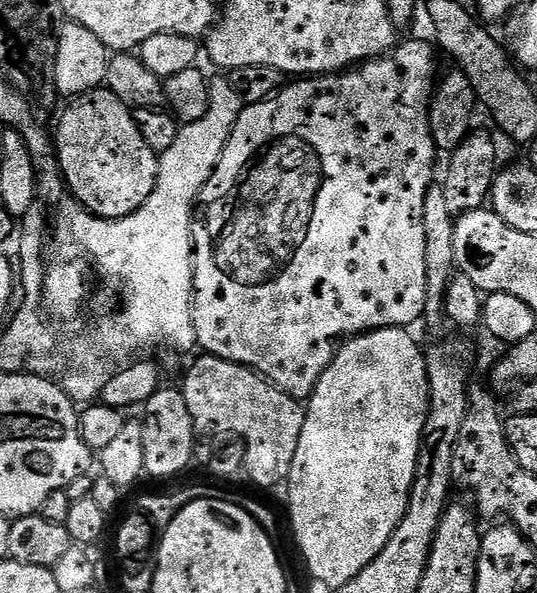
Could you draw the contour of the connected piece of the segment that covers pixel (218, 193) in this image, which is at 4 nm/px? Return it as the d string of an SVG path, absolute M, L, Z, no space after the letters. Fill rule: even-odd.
M428 41L428 42L429 42L429 43L427 43L427 42L407 42L407 43L405 43L405 44L404 44L404 46L403 46L403 43L402 43L402 44L399 44L399 45L396 45L396 47L395 47L395 49L394 49L394 50L392 50L392 51L391 51L391 53L390 53L390 54L388 54L388 55L386 55L386 56L384 56L384 57L382 57L382 58L373 58L373 59L371 59L371 61L369 61L369 62L365 62L365 63L362 63L362 65L360 65L360 66L359 66L359 67L358 67L358 68L352 68L352 69L350 69L350 70L348 70L348 71L346 71L346 72L340 72L340 73L337 73L337 74L332 74L332 75L330 75L330 76L311 76L311 77L308 77L308 78L307 78L307 79L306 79L306 80L295 80L295 81L292 81L292 82L295 82L295 83L293 83L293 84L292 84L292 86L291 86L291 83L290 83L290 84L287 84L287 85L284 85L284 87L283 87L283 89L282 89L282 90L280 90L280 91L278 91L278 93L276 93L276 94L275 94L275 95L274 95L274 96L272 96L272 97L269 97L269 98L264 98L264 99L263 99L263 101L262 101L262 102L253 102L253 103L250 103L250 104L247 104L247 105L244 105L244 106L243 106L243 107L242 107L242 109L240 109L240 112L239 112L239 118L238 118L238 119L237 119L237 121L236 121L236 122L235 122L235 126L234 126L234 128L232 128L232 130L231 130L231 135L230 135L230 136L229 136L229 140L228 140L228 141L227 141L227 143L226 143L226 144L225 144L225 148L224 148L224 149L223 149L223 151L222 151L222 152L221 152L221 156L220 156L220 157L219 157L219 163L217 163L217 164L216 164L216 166L215 166L215 171L214 171L214 172L213 172L213 176L212 176L212 177L211 177L211 178L210 178L210 180L209 180L209 181L207 181L207 183L206 183L206 184L205 184L205 185L203 185L203 193L202 193L202 195L201 195L201 198L202 198L202 201L204 201L204 200L205 200L205 201L207 201L207 203L205 203L205 204L204 204L204 206L203 206L203 203L202 203L202 206L201 206L201 214L202 214L202 210L203 210L203 227L201 227L201 228L200 228L200 230L199 230L199 227L198 227L198 229L196 229L196 230L195 230L195 231L194 231L194 234L193 234L193 257L194 257L194 260L195 260L195 300L194 300L194 303L193 303L193 305L194 305L194 308L195 308L195 341L196 341L196 343L198 343L198 345L199 345L199 346L200 346L200 347L202 347L202 346L204 346L204 347L203 347L203 348L202 348L202 349L203 349L203 350L204 350L204 351L206 351L206 353L209 353L209 354L212 354L212 355L213 355L213 357L214 357L214 358L220 358L220 359L221 359L221 360L229 360L229 361L230 361L230 362L235 362L235 363L236 363L236 364L237 364L237 365L239 365L239 366L249 366L249 367L251 367L251 369L252 369L252 370L254 370L254 371L255 371L255 373L257 373L257 374L261 374L261 375L263 375L263 377L264 377L264 378L266 378L266 379L267 379L267 381L269 381L269 382L271 382L271 383L272 383L272 384L274 384L274 386L276 386L276 387L277 387L277 388L278 388L278 390L283 390L283 391L285 391L285 393L286 393L286 394L287 394L287 395L288 395L288 396L290 396L290 397L291 397L291 398L297 398L297 399L300 399L300 400L306 400L306 399L308 399L308 398L310 398L310 397L311 397L311 393L313 393L313 392L314 392L314 390L315 390L315 385L316 385L316 384L317 384L317 380L318 380L318 379L319 379L319 378L320 378L320 376L321 376L321 375L322 375L322 374L323 374L323 373L324 373L324 372L325 372L325 368L326 368L326 367L327 367L327 366L328 366L328 365L329 365L329 363L330 363L330 362L331 362L331 361L332 361L332 360L333 360L333 359L334 359L334 358L335 358L335 352L336 352L336 349L337 349L337 343L338 343L338 342L339 342L339 341L340 341L340 340L343 340L343 339L346 339L346 338L347 338L347 337L348 337L348 336L358 336L358 335L361 335L361 334L365 334L365 333L368 333L368 332L370 332L370 331L373 331L373 330L381 330L381 329L384 329L384 328L411 328L411 325L413 325L413 324L414 324L414 322L415 322L415 321L417 321L417 320L418 320L418 318L419 318L419 321L420 321L420 319L422 319L422 318L423 318L423 317L424 317L424 313L423 313L423 309L424 309L424 308L425 308L425 300L426 300L426 299L427 299L427 281L426 281L426 280L425 280L425 220L424 220L424 219L423 219L423 217L424 217L424 216L425 216L425 196L426 196L426 195L427 195L427 186L426 186L426 185L425 185L425 181L424 181L424 182L423 182L423 166L422 166L422 164L421 164L421 163L419 163L419 150L418 150L418 148L417 148L417 147L415 147L415 146L403 146L403 138L415 138L415 137L417 137L417 136L418 136L418 134L419 134L419 130L423 130L423 131L426 131L426 130L427 130L427 129L428 129L428 126L429 126L429 107L430 107L430 105L431 105L431 100L432 100L432 97L433 97L433 95L434 95L434 92L435 92L435 88L436 88L436 85L437 85L437 74L436 74L436 78L435 78L435 54L436 54L436 55L437 55L437 50L436 50L436 47L435 47L435 46L434 46L434 45L432 45L432 43L431 43L431 42L430 42L430 41Z

